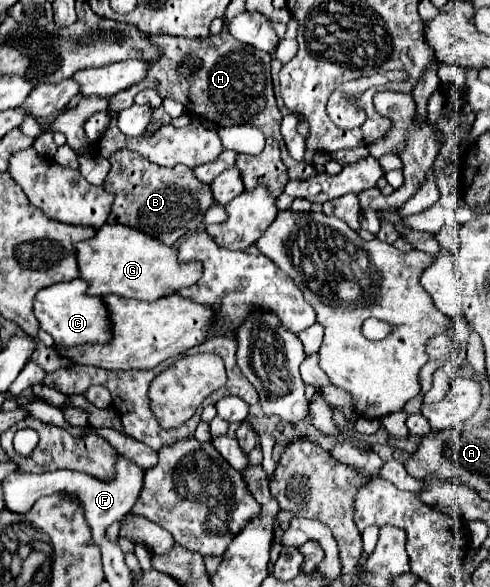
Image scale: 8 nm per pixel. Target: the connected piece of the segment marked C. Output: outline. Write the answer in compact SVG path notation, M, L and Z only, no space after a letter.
M78 278L62 284L54 284L50 288L44 288L38 292L34 300L34 316L40 322L40 328L48 332L54 338L54 344L58 348L66 346L82 346L82 344L110 344L110 338L114 338L112 332L112 320L108 316L108 310L98 296L86 294L88 284Z

